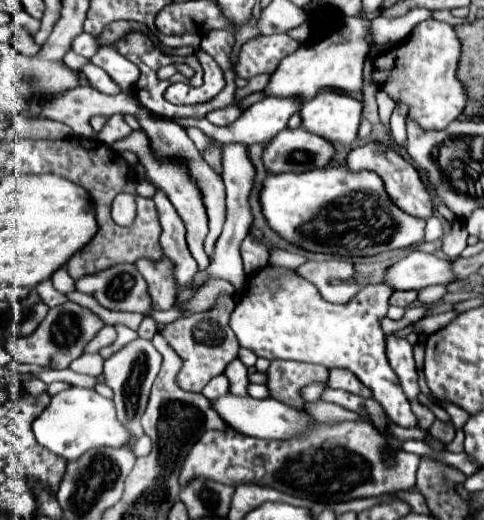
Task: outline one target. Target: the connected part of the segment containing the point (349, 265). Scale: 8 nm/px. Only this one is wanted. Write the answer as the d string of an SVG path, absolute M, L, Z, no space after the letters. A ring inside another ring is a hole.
M308 253L312 257L308 257L306 263L294 271L314 283L326 301L346 303L354 297L354 293L360 291L360 285L354 279L354 263L350 257L325 257L323 253ZM348 279L354 279L354 283L346 283Z

